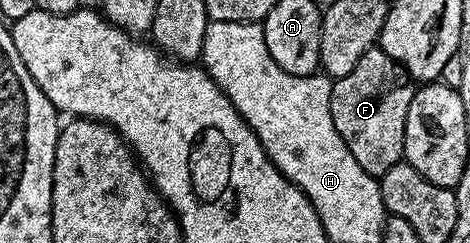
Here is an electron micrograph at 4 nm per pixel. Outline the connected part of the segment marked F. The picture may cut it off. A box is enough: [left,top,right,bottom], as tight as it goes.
[332,45,416,177]

